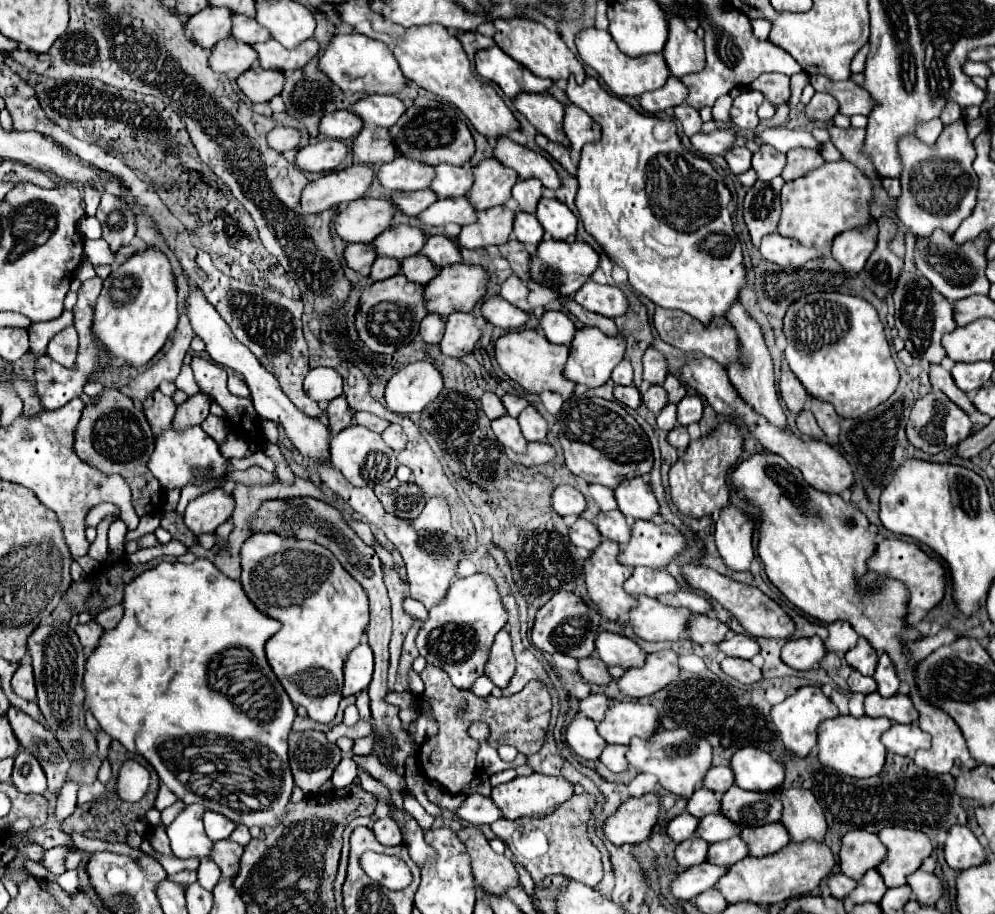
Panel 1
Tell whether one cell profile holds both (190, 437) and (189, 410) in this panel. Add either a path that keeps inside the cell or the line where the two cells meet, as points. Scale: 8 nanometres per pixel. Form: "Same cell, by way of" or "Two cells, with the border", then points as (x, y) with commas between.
Two cells, with the border (172, 427), (176, 428), (178, 431), (183, 431), (185, 428), (201, 425)

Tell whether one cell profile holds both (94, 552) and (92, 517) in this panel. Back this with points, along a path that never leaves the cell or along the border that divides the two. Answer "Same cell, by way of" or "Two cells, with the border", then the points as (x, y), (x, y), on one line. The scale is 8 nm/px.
Two cells, with the border (96, 527), (101, 523), (101, 520), (109, 518), (110, 515), (115, 515), (117, 518)

